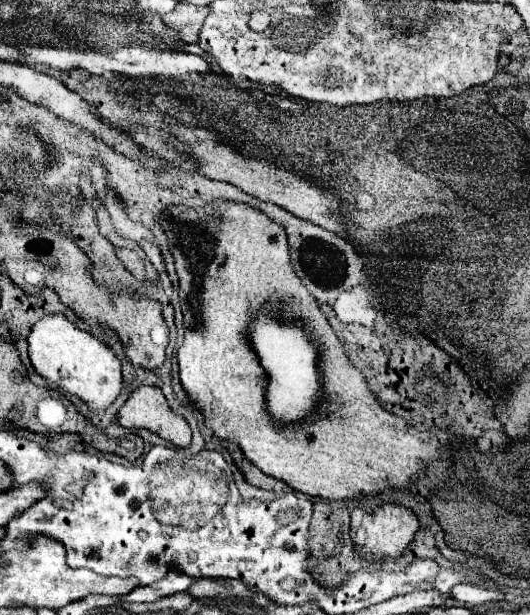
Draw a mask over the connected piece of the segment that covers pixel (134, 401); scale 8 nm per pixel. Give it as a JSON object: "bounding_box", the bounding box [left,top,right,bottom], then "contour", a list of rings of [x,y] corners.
{"bounding_box":[117,387,191,449],"contour":[[[137,387],[119,409],[117,423],[125,429],[149,429],[179,449],[185,449],[191,443],[187,421],[169,409],[157,387]]]}

